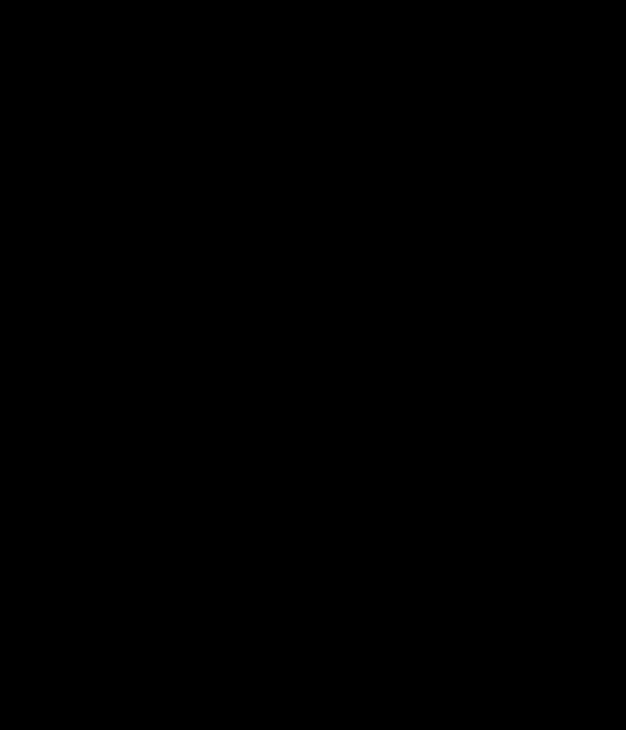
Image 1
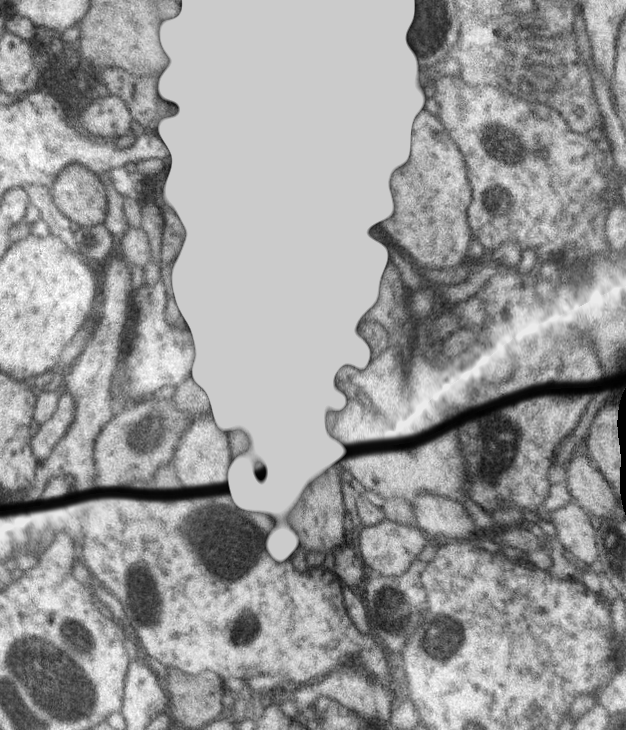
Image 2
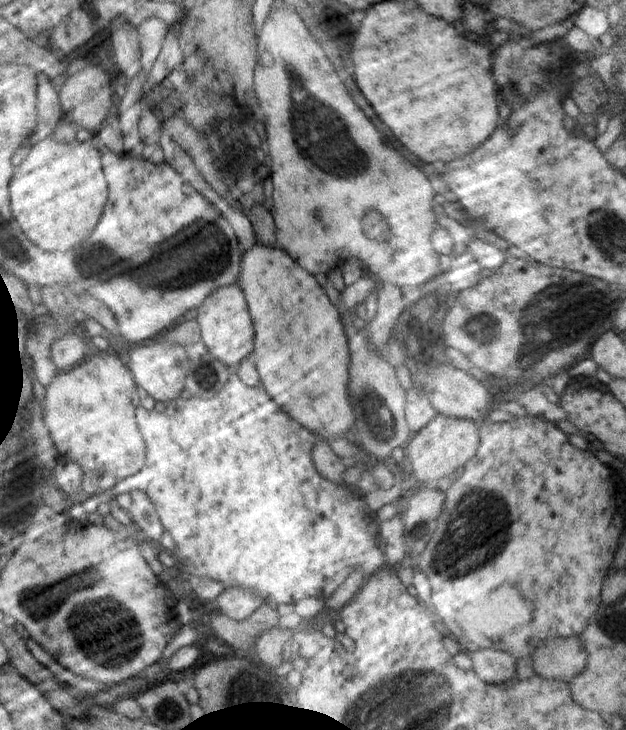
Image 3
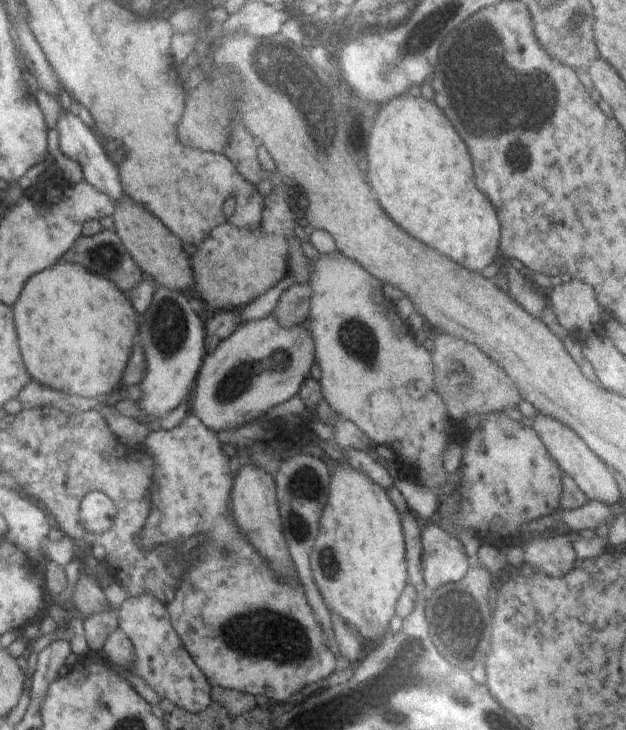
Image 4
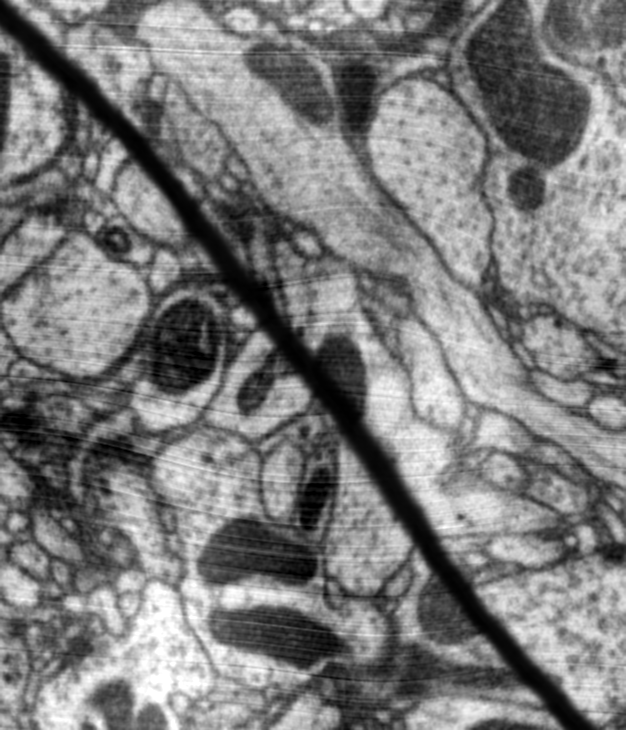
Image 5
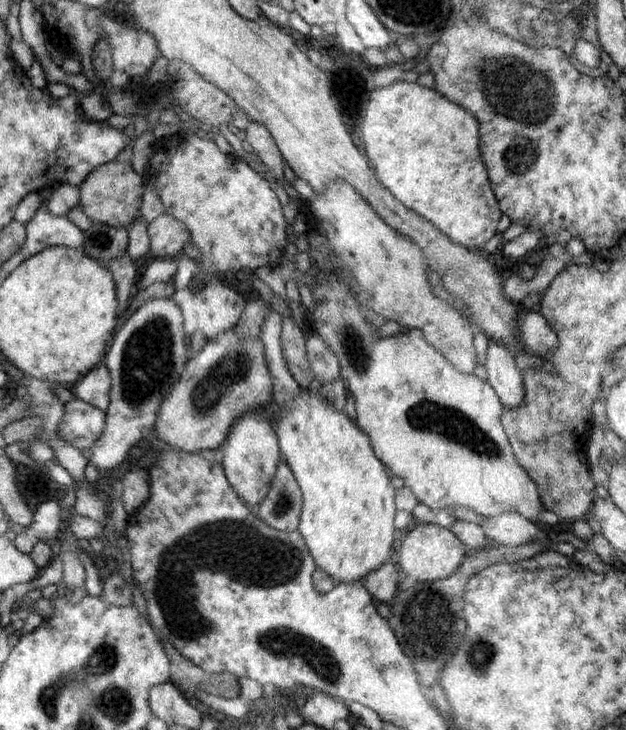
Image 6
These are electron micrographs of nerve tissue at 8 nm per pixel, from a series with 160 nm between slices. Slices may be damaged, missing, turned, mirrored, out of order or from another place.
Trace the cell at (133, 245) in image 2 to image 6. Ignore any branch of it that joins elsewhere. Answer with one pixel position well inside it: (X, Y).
(168, 239)

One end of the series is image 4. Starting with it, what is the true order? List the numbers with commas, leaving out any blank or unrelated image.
4, 5, 6, 2, 3

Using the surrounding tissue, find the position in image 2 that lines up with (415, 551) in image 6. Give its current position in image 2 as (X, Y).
(374, 551)

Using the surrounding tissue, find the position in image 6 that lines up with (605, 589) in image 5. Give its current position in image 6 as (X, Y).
(610, 600)

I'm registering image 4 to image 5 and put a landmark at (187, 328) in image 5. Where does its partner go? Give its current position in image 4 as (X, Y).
(158, 334)

